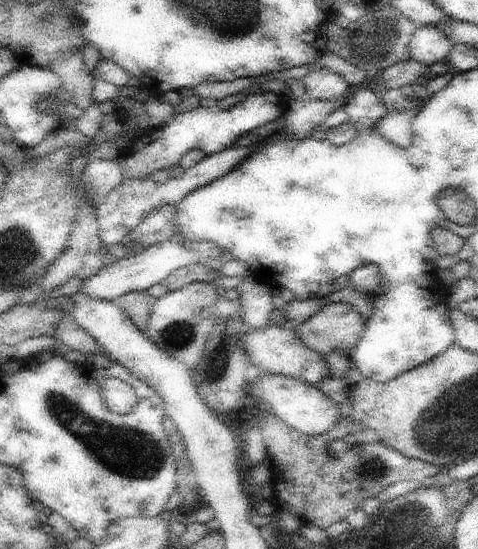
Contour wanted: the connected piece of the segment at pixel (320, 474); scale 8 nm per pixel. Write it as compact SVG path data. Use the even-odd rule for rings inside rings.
M265 410L262 436L272 470L271 496L277 509L322 530L347 519L353 509L362 509L369 498L394 483L405 480L421 483L425 477L435 477L441 471L435 464L407 457L388 446L374 429L352 415L341 418L325 435L312 436L298 432L273 411ZM355 445L361 445L359 453L353 452Z

